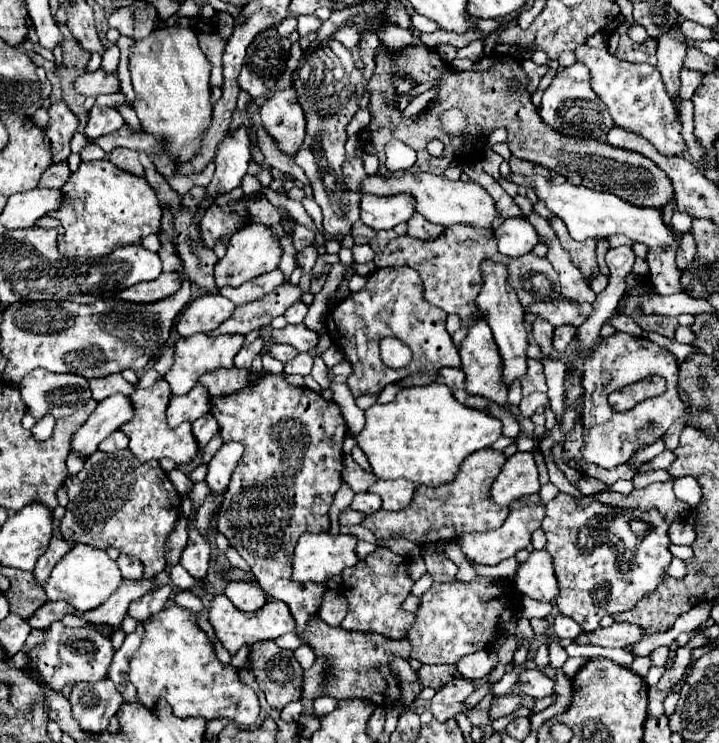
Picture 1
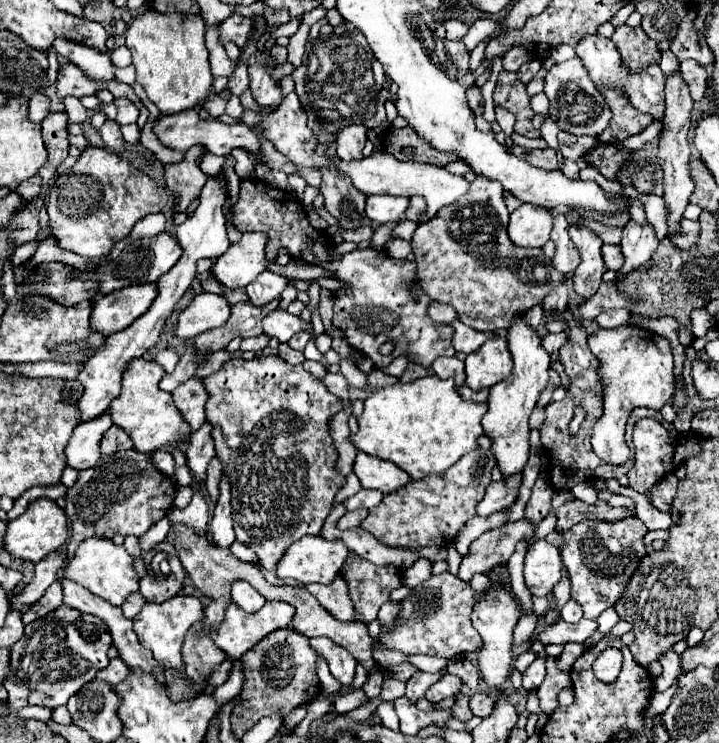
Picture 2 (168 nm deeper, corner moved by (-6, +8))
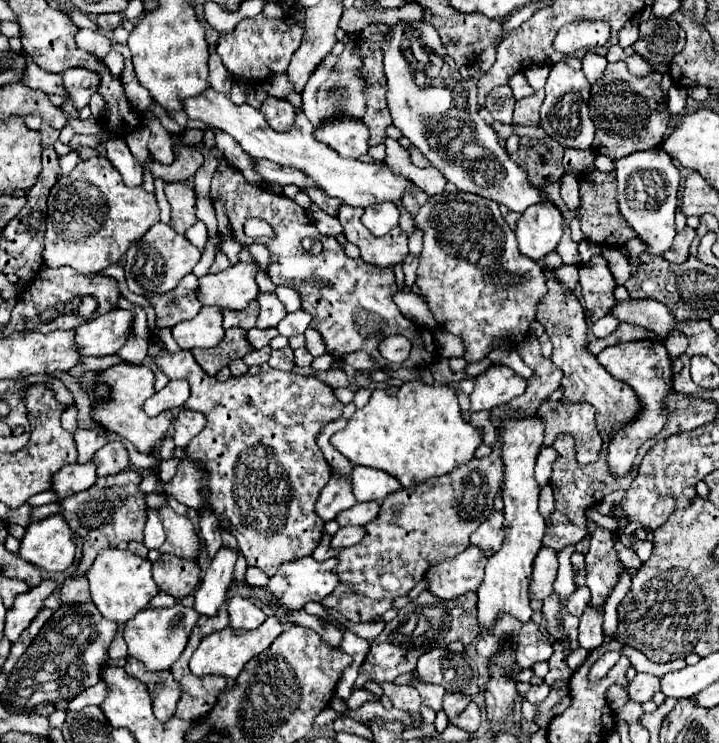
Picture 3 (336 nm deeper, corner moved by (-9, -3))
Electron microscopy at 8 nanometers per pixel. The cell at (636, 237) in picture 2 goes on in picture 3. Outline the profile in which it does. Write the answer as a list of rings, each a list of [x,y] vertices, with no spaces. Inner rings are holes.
[[[651,148],[643,152],[633,152],[625,158],[613,162],[617,170],[617,202],[619,214],[627,224],[639,234],[639,238],[649,246],[649,254],[659,256],[675,238],[675,212],[679,208],[679,168],[671,162],[671,156],[661,148]]]

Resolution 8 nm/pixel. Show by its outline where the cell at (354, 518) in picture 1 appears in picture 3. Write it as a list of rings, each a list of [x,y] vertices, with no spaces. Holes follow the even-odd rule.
[[[345,526],[339,528],[339,532],[331,538],[331,548],[349,548],[353,544],[359,544],[365,536],[365,528],[357,528],[357,526]]]

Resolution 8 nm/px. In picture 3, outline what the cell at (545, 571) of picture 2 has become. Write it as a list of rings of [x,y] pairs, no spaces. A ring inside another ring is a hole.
[[[541,548],[533,564],[533,578],[529,588],[531,598],[545,600],[553,592],[555,576],[557,576],[557,552],[553,552],[553,548]]]

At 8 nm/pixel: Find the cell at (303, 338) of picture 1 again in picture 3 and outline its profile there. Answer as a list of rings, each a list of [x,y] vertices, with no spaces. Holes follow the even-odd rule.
[[[251,328],[251,330],[247,330],[245,338],[247,338],[247,342],[249,342],[255,350],[259,350],[259,348],[267,346],[267,344],[277,336],[277,334],[279,334],[279,332],[277,332],[277,328],[267,328],[267,330]]]

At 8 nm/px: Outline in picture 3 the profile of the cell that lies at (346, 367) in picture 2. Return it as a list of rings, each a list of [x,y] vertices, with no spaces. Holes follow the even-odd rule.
[[[405,382],[395,394],[375,390],[347,426],[331,436],[331,444],[351,464],[383,470],[397,478],[403,488],[449,474],[459,464],[469,462],[481,442],[483,434],[461,418],[457,392],[443,384],[423,382]]]

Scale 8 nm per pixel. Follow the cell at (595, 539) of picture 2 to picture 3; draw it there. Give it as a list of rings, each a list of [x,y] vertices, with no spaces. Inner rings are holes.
[[[591,606],[585,608],[585,614],[581,616],[581,624],[579,624],[579,646],[585,650],[595,650],[603,644],[603,612],[595,610]]]

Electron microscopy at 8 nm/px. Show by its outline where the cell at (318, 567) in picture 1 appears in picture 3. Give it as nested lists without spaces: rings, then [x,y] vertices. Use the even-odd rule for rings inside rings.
[[[305,556],[295,562],[281,564],[281,568],[275,572],[275,576],[269,580],[269,584],[263,590],[269,592],[271,604],[277,604],[285,610],[297,612],[297,610],[303,610],[303,606],[307,602],[321,602],[325,596],[329,596],[333,592],[333,588],[339,584],[337,574],[333,572],[335,566],[337,566],[335,558],[329,558],[325,562],[317,562],[311,556]]]

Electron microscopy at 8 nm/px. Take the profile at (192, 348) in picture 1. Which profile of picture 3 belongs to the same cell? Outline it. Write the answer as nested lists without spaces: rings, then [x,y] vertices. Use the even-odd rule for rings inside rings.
[[[173,380],[163,390],[155,392],[155,396],[151,396],[145,402],[143,410],[147,416],[157,416],[165,410],[181,408],[187,398],[189,398],[189,384],[185,380]]]

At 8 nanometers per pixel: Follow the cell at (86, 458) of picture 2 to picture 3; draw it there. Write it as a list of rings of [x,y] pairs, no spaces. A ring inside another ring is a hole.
[[[93,460],[85,466],[69,464],[53,476],[51,490],[57,494],[57,502],[61,502],[67,496],[73,496],[77,492],[83,492],[83,490],[91,488],[95,484],[95,480],[97,480],[97,474],[93,472]]]

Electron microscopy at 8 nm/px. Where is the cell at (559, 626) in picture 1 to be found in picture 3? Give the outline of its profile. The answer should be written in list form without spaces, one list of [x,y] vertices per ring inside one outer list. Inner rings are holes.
[[[579,586],[579,588],[569,596],[567,608],[569,608],[571,614],[575,614],[575,616],[581,618],[587,604],[589,604],[589,588],[587,588],[587,586]]]

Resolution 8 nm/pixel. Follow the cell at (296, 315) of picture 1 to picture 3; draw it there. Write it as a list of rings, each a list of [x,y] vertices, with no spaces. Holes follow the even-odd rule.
[[[297,310],[297,312],[293,312],[293,314],[287,314],[287,316],[277,324],[277,330],[279,330],[281,336],[293,338],[293,336],[303,334],[303,332],[307,330],[309,322],[311,322],[311,316],[309,316],[307,312],[303,312],[303,310]]]

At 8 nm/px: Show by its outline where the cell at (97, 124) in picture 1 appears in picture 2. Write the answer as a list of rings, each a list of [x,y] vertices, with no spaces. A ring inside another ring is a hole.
[[[106,119],[104,125],[102,125],[102,129],[100,129],[100,135],[102,135],[106,147],[110,147],[116,153],[120,153],[122,147],[126,145],[126,141],[122,139],[122,133],[120,133],[120,125],[116,121]]]

